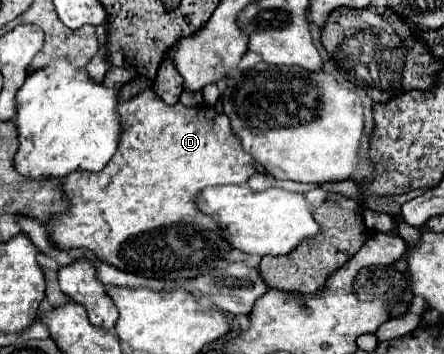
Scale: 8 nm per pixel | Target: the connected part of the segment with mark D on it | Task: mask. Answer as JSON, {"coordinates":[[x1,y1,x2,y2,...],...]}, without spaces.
{"coordinates":[[145,90,119,104,119,114,123,120,123,132,119,148,107,166,99,172,77,170,65,178,63,190,71,200,71,208,65,216,59,216,49,224,53,244,65,250,87,248,101,262,155,280,173,282,203,276,203,272,211,272,211,268,221,268,225,264,223,256,233,248,223,240,219,224,199,210,195,198,207,186,245,184,259,172,253,156,243,152,227,116,215,112,213,106,207,104,197,108,187,108,181,102,167,106,153,90]]}

